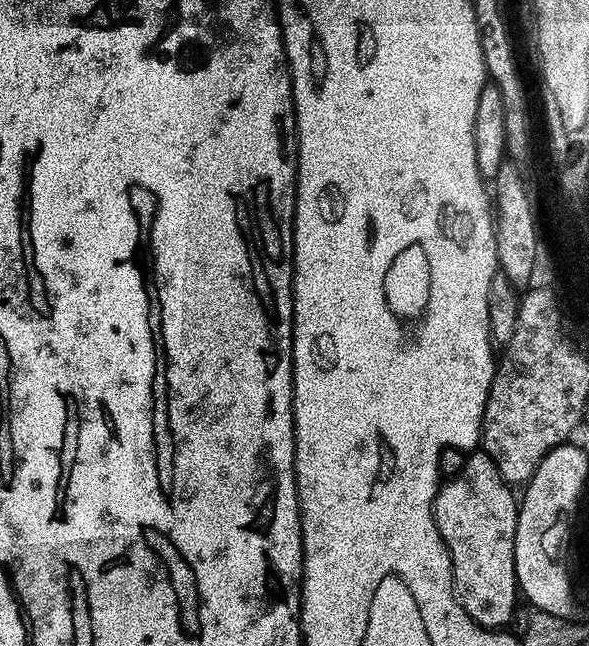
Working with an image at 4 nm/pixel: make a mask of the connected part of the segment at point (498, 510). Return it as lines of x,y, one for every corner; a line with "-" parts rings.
476,450
471,454
465,455
462,470
458,470
456,476
449,476
437,487
436,497
432,503
432,516
436,519
436,529
442,538
442,542
446,546
446,550
452,559
452,588
456,591
456,596
460,600
460,605
466,610
466,614
470,614
470,618
474,618
474,622
478,622
483,628
493,630
503,629
508,626
512,620
512,611
516,608
516,600
518,601
518,585
516,582
516,567
514,566
514,534
518,526
518,496
513,485
507,484
502,478
502,474
498,470
498,466
494,466
494,462
488,457
484,451

